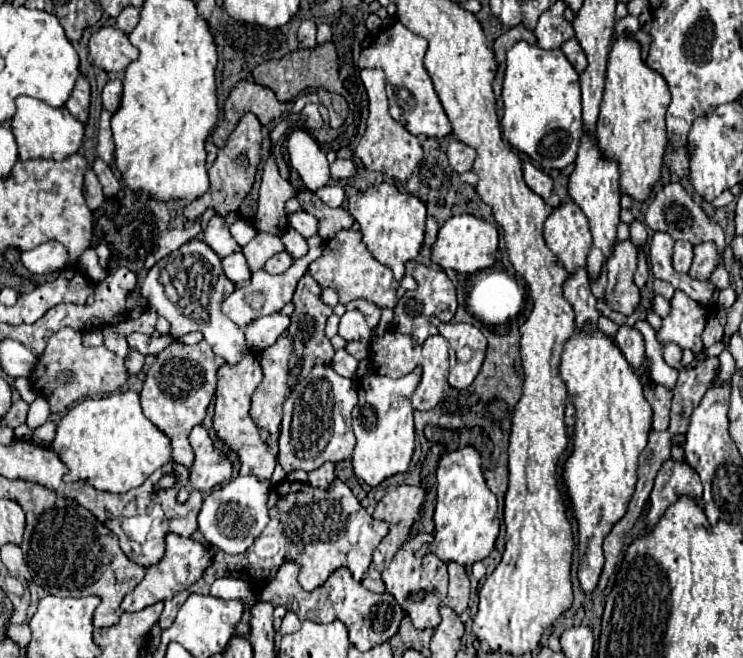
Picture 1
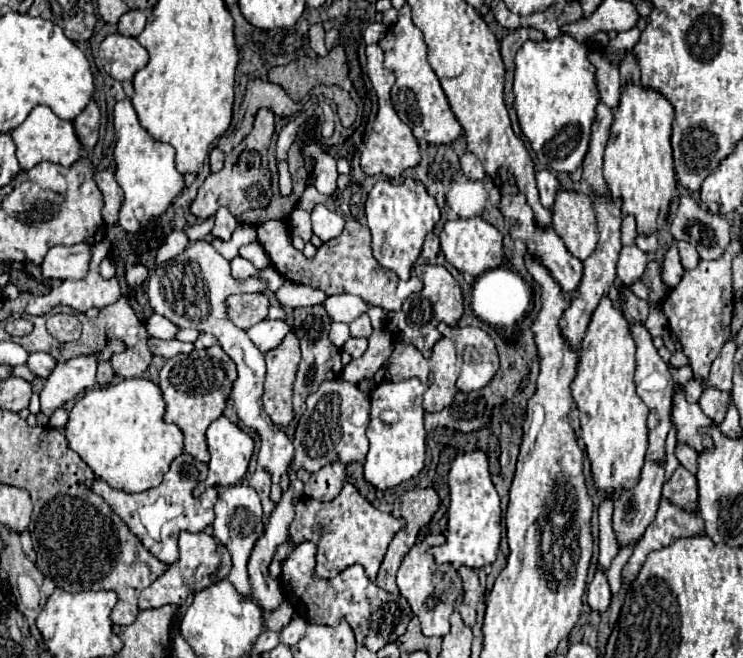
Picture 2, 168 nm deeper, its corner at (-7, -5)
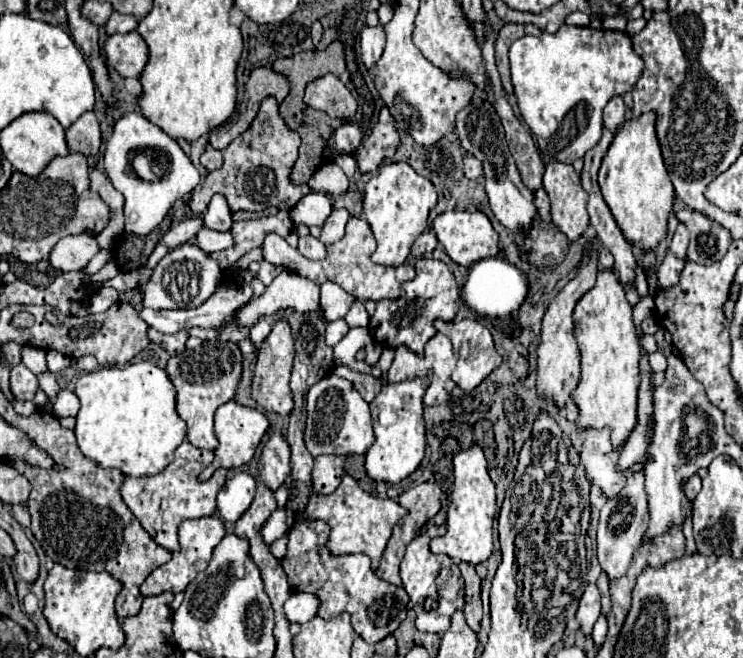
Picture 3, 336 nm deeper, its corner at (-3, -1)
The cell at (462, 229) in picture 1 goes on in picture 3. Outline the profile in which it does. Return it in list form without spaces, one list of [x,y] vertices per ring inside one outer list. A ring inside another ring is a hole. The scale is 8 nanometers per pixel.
[[[445,211],[433,219],[433,231],[439,243],[445,247],[447,255],[463,267],[471,267],[471,263],[485,257],[495,257],[499,253],[497,233],[489,217],[481,211]]]

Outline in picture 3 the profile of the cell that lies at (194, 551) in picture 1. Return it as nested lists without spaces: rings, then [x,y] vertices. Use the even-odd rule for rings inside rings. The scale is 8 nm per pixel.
[[[207,515],[207,517],[199,517],[199,519],[187,519],[179,525],[179,543],[181,549],[177,553],[173,553],[173,559],[161,567],[157,567],[141,585],[141,593],[145,597],[149,595],[159,595],[163,591],[171,591],[171,593],[179,593],[183,591],[195,577],[197,573],[201,573],[213,555],[213,547],[219,543],[219,539],[223,539],[225,535],[225,525],[219,517],[215,515]]]

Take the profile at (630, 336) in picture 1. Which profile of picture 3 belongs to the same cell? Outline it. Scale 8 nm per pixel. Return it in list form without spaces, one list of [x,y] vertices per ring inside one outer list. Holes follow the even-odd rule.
[[[633,475],[627,479],[627,487],[623,487],[617,501],[607,501],[601,509],[597,527],[597,559],[609,581],[619,579],[627,573],[633,553],[641,545],[643,531],[647,531],[647,497],[643,491],[643,475]]]

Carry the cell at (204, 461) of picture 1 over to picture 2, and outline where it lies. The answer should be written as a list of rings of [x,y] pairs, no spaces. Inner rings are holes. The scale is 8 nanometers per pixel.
[[[219,417],[207,429],[207,447],[209,447],[209,453],[211,453],[209,475],[207,475],[207,479],[203,483],[199,483],[195,487],[195,491],[193,491],[195,497],[199,497],[209,487],[225,487],[225,485],[231,487],[231,485],[237,485],[243,479],[243,475],[247,473],[249,459],[251,459],[251,453],[253,453],[253,439],[247,433],[243,433],[227,417]]]

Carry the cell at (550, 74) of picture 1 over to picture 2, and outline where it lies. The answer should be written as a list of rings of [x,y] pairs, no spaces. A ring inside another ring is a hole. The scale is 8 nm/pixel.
[[[567,35],[553,41],[527,41],[515,57],[515,111],[521,133],[527,137],[539,163],[563,173],[573,173],[587,153],[591,123],[599,93],[595,87],[595,67],[587,59],[589,43],[577,43]]]

